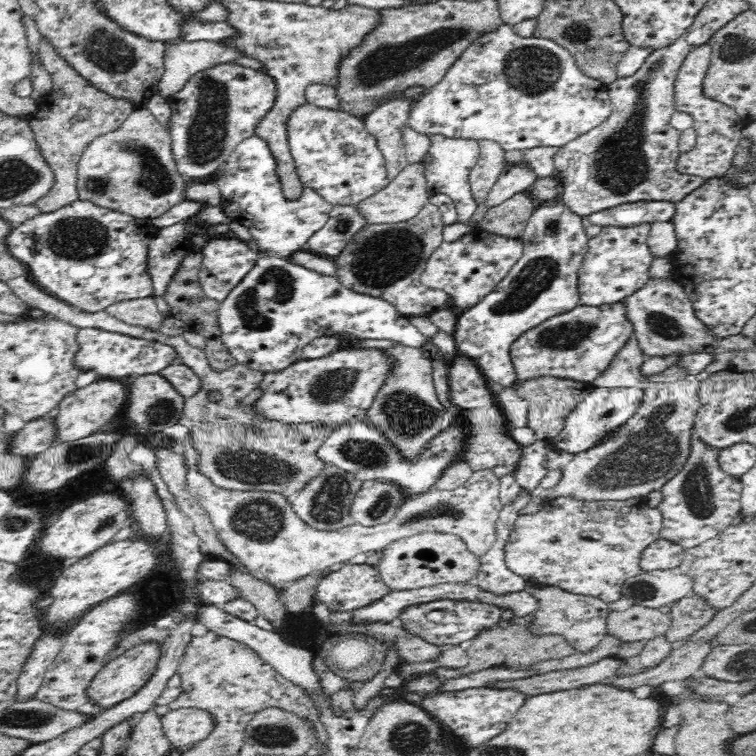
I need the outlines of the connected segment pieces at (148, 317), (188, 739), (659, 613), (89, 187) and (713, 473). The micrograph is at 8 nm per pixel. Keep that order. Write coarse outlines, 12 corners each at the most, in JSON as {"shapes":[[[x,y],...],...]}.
{"shapes":[[[154,297],[110,304],[105,311],[132,326],[159,330],[167,317]],[[198,708],[170,709],[160,716],[174,750],[204,740],[214,717]],[[635,603],[609,610],[608,634],[620,642],[668,633],[670,606]],[[145,107],[82,153],[78,199],[137,219],[186,200]],[[696,436],[661,489],[660,537],[688,550],[740,520],[742,482]]]}

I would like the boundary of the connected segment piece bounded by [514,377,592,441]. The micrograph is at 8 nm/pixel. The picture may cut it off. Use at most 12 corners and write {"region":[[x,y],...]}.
{"region":[[541,377],[514,388],[537,441],[564,428],[592,386]]}

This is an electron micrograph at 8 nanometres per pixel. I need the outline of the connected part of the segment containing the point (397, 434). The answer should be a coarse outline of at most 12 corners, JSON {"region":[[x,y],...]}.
{"region":[[400,344],[365,419],[415,461],[442,430],[432,360]]}

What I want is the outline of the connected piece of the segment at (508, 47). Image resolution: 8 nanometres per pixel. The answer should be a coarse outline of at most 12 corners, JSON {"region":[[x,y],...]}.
{"region":[[506,23],[412,103],[416,132],[564,146],[611,115],[569,50]]}

